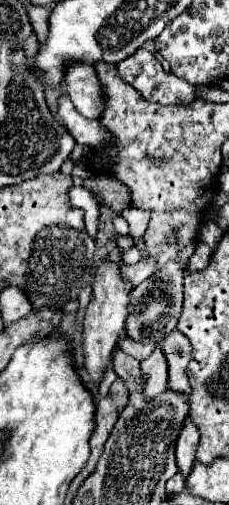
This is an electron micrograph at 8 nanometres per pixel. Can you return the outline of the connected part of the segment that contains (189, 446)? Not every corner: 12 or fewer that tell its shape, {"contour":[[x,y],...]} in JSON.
{"contour":[[190,413],[176,441],[176,463],[184,477],[192,469],[200,431]]}

